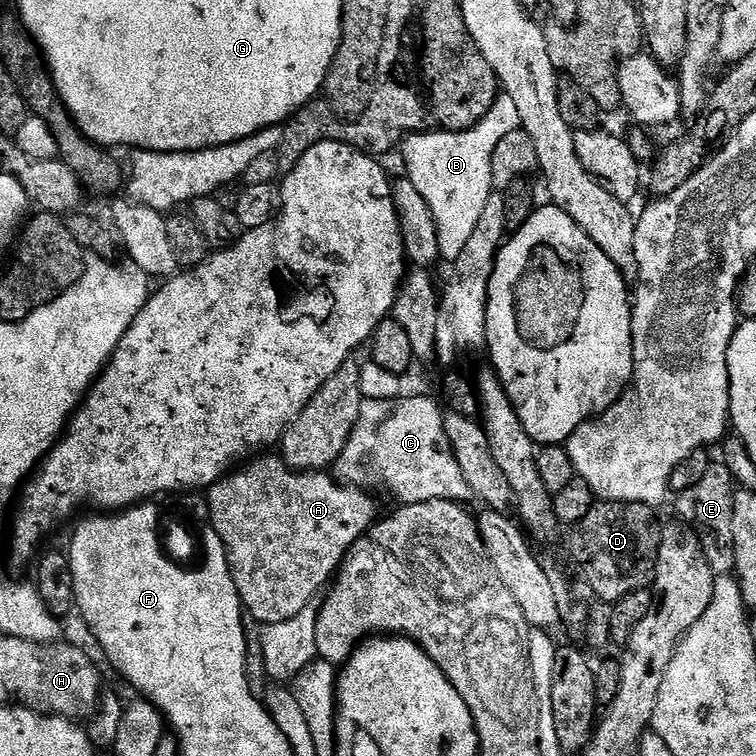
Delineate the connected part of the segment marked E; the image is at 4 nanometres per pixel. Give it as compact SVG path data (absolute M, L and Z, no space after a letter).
M713 462L706 475L690 490L679 493L676 512L681 521L695 530L700 545L717 576L727 576L735 569L734 562L734 494L738 490L730 470L723 462Z

